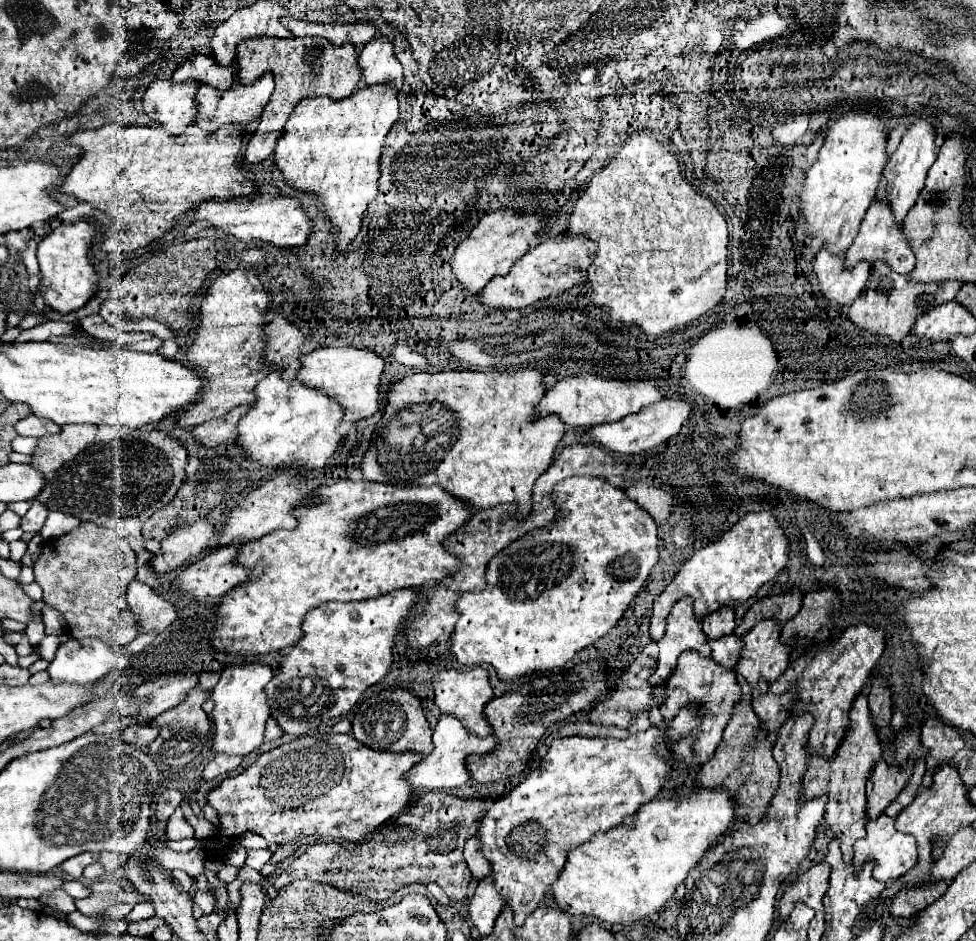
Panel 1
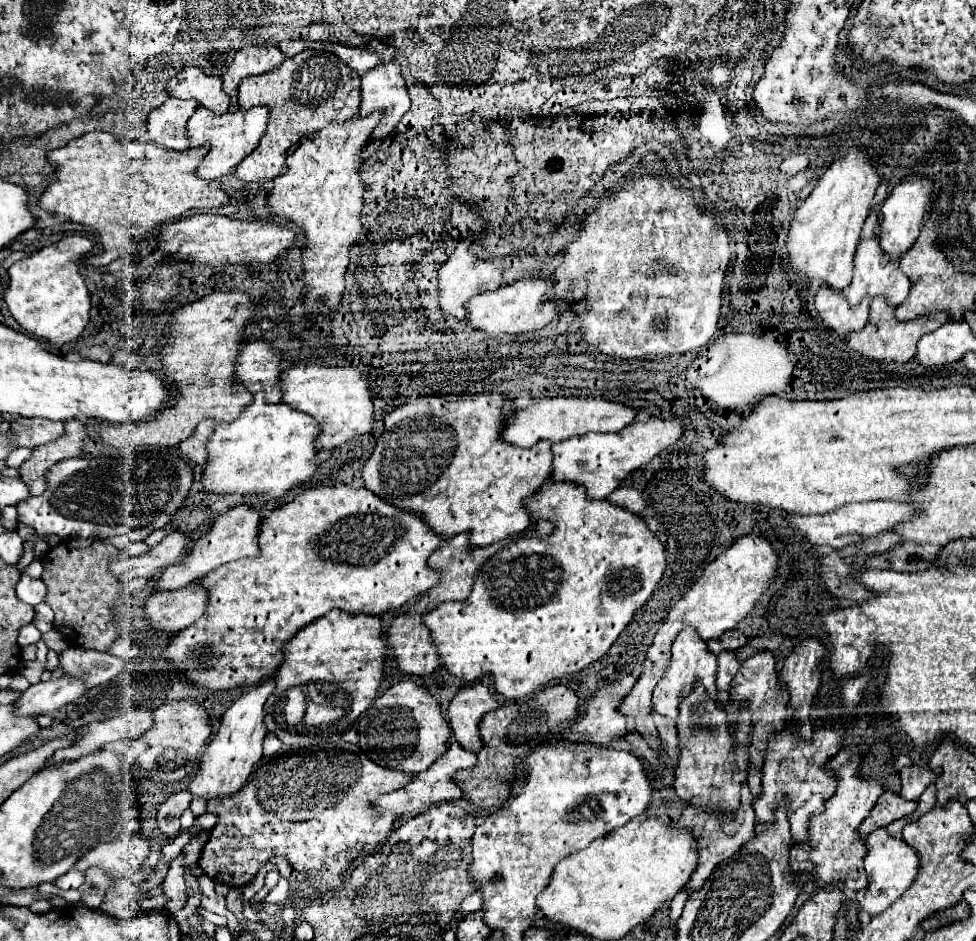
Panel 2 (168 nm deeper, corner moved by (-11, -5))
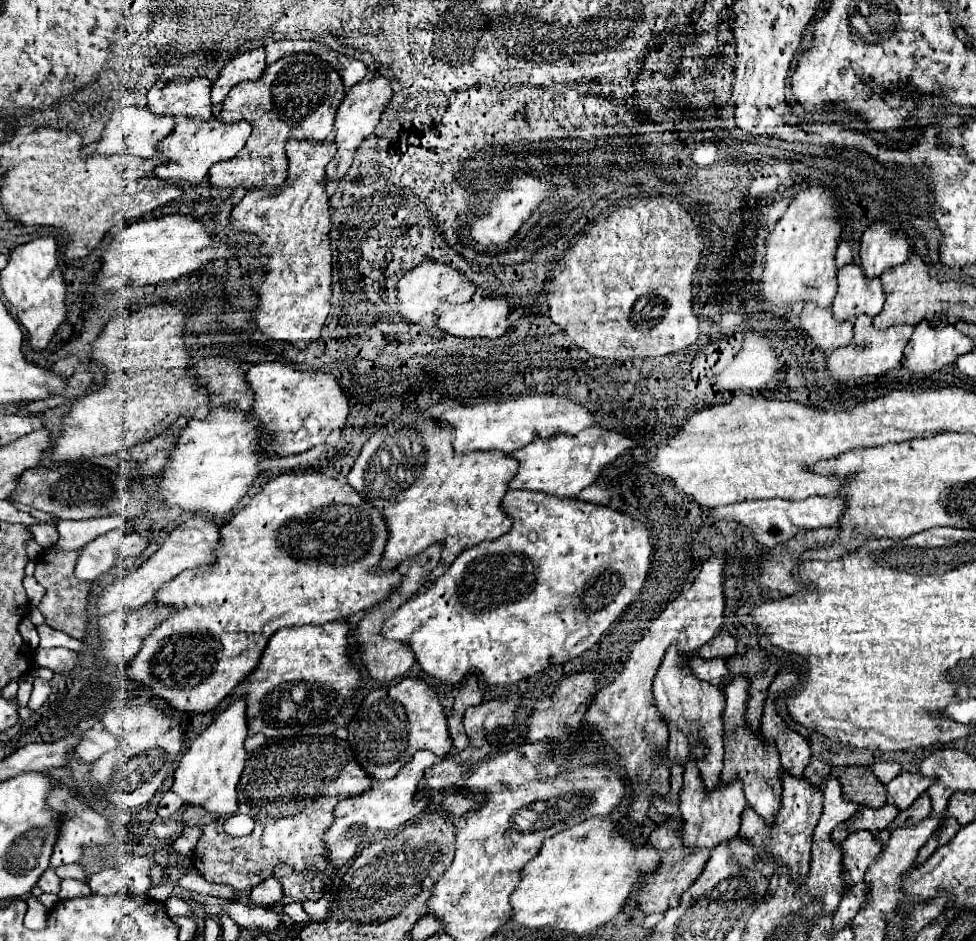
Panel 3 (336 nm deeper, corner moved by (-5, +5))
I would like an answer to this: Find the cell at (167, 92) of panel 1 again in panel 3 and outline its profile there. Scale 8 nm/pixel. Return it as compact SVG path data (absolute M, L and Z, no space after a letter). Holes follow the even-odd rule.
M118 107L102 131L102 139L96 145L98 155L136 155L150 159L156 153L156 145L174 129L172 117L152 115L146 107Z

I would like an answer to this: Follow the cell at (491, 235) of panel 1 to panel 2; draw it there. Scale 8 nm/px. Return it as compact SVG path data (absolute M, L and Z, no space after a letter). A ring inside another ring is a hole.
M460 243L456 247L456 251L448 257L446 265L440 269L440 275L438 275L438 289L440 289L440 305L442 309L448 313L448 315L454 315L458 319L464 319L466 315L466 307L464 303L478 295L480 291L488 291L488 289L496 289L502 281L502 275L500 275L500 263L498 259L478 259L470 247L466 243Z

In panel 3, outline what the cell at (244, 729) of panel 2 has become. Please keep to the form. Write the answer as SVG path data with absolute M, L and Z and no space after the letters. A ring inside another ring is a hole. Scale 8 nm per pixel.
M234 701L224 713L220 713L214 723L208 725L188 747L184 757L180 759L174 771L174 785L172 791L186 803L198 805L208 813L230 817L238 811L238 795L236 785L246 765L246 749L244 741L248 737L246 725L246 703Z

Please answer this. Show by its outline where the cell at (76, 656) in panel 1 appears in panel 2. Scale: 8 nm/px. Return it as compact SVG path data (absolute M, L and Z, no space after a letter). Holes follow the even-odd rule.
M62 675L50 681L30 685L16 701L20 715L44 715L80 699L88 691L82 677Z

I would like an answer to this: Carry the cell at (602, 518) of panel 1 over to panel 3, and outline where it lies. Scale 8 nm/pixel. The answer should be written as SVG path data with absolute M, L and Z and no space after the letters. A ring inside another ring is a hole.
M508 491L500 507L510 517L512 529L492 543L480 543L460 553L426 593L406 601L382 625L382 635L392 641L404 641L414 651L422 671L440 683L454 685L470 669L478 669L488 685L510 685L550 665L578 657L596 645L602 633L620 617L648 575L650 535L640 521L628 515L536 491Z

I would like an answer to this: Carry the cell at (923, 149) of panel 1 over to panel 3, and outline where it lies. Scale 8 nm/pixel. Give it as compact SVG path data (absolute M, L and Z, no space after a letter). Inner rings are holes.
M888 223L872 225L860 239L860 265L868 279L902 265L910 257L910 241Z

